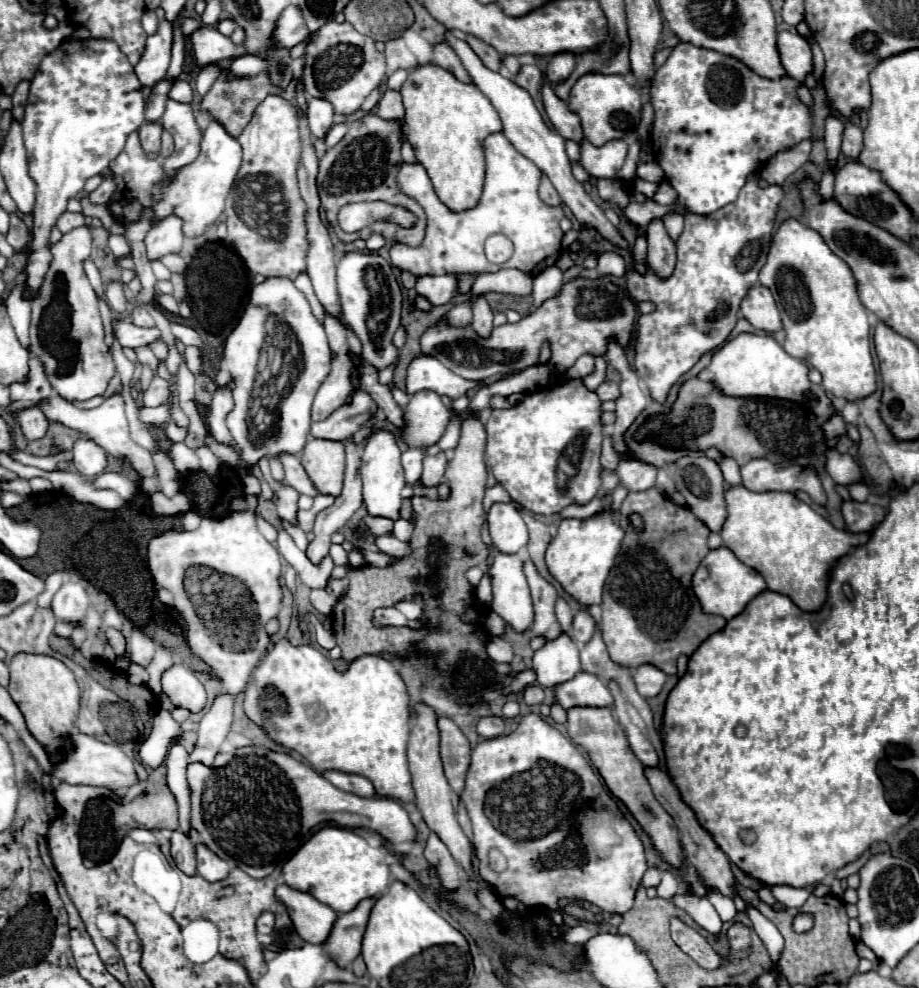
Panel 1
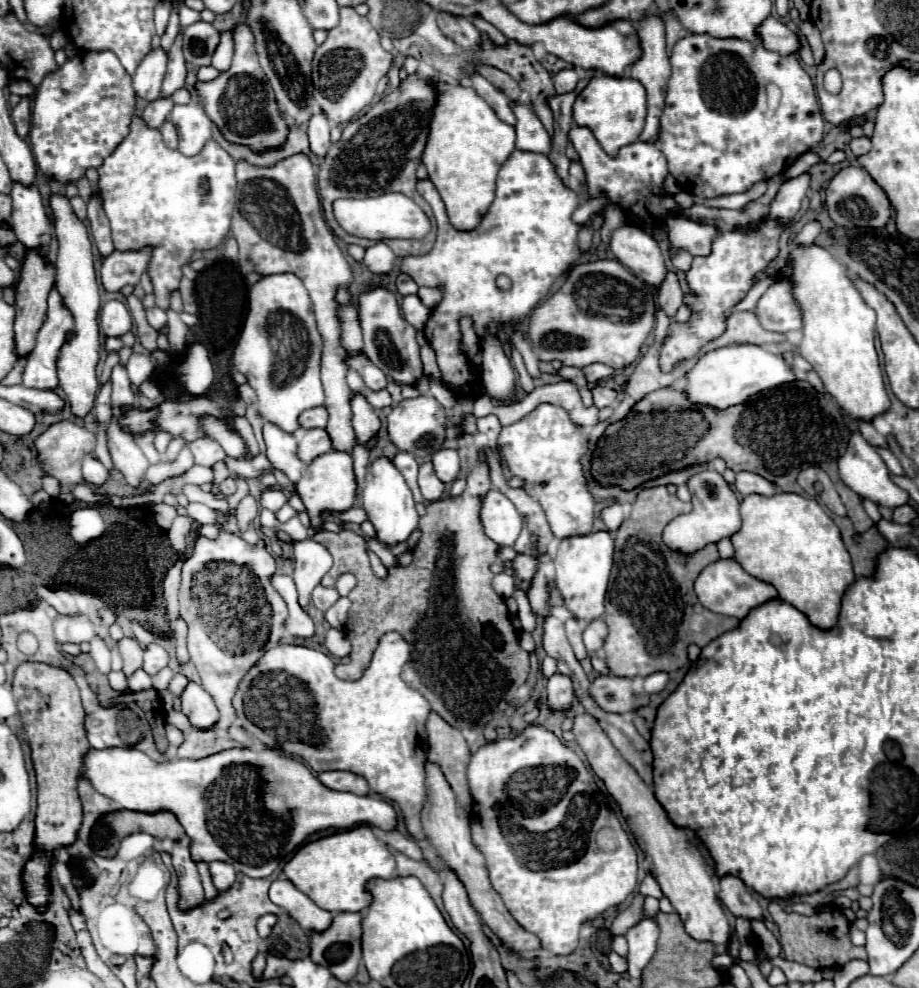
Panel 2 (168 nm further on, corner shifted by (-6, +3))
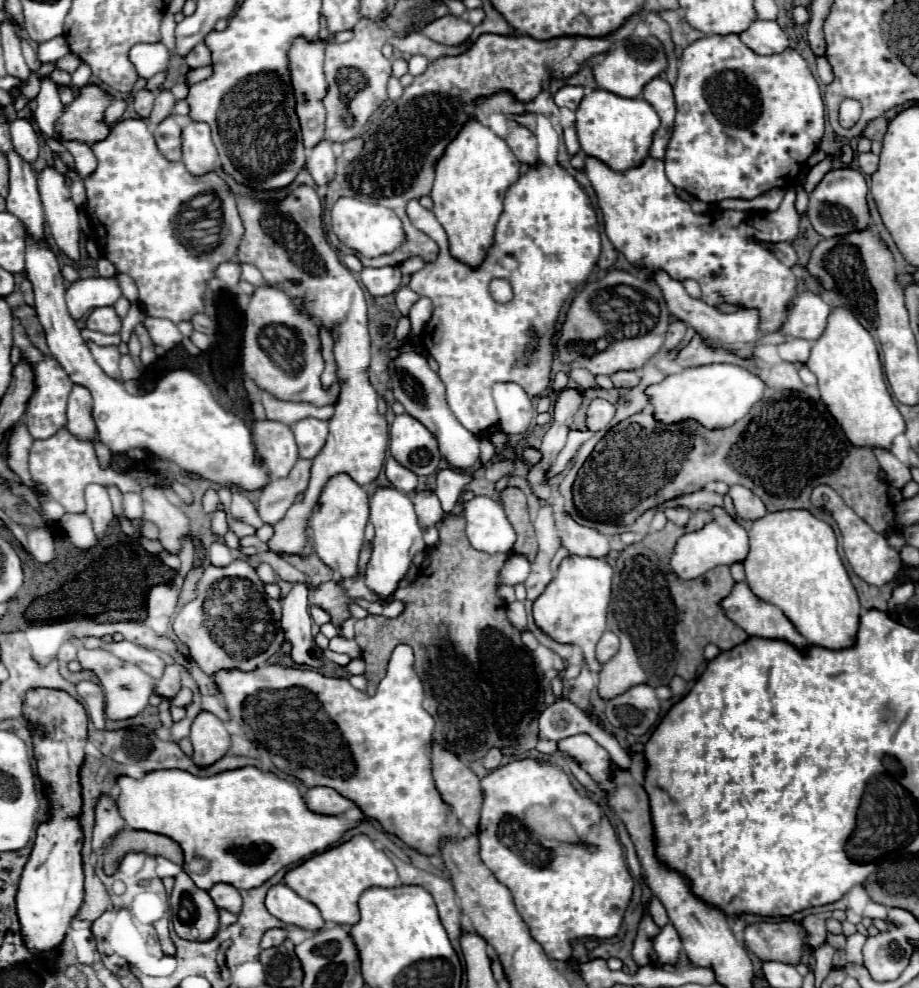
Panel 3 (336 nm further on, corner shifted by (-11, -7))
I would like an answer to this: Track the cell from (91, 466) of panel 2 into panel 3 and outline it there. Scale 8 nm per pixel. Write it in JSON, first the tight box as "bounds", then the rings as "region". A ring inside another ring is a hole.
{"bounds":[84,485,114,539],"region":[[[104,485],[86,487],[86,511],[84,513],[90,517],[96,537],[104,539],[106,529],[114,519],[112,505],[110,505],[110,499],[108,499],[108,491],[106,491]]]}

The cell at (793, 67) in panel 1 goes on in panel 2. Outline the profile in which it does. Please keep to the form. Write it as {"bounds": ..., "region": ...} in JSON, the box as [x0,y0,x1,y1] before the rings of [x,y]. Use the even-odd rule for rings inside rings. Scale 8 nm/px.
{"bounds":[759,17,803,55],"region":[[[775,17],[765,19],[763,25],[759,27],[759,33],[763,37],[763,47],[769,49],[769,51],[777,51],[781,55],[799,53],[801,47],[803,47],[799,35]]]}

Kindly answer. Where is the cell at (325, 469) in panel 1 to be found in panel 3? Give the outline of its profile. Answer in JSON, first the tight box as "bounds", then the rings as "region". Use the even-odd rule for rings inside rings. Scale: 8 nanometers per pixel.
{"bounds":[310,475,370,581],"region":[[[336,475],[326,483],[320,501],[312,513],[310,529],[316,555],[324,565],[340,573],[344,581],[358,577],[358,555],[364,543],[364,527],[368,521],[368,513],[370,507],[364,487],[354,483],[348,475]]]}

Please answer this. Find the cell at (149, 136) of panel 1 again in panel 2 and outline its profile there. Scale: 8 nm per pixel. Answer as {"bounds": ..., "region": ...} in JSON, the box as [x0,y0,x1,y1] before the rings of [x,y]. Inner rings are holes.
{"bounds":[139,99,173,129],"region":[[[155,99],[155,101],[151,101],[139,115],[141,115],[141,119],[151,127],[151,129],[159,129],[163,123],[165,123],[165,119],[167,119],[167,115],[171,113],[171,109],[173,109],[173,101],[171,99]]]}

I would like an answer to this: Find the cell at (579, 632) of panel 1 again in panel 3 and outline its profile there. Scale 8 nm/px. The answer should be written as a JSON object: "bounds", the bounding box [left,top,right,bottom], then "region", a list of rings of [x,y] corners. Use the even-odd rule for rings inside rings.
{"bounds":[596,631,618,665],"region":[[[606,631],[596,645],[596,659],[604,665],[616,655],[616,651],[618,651],[618,637],[612,631]]]}

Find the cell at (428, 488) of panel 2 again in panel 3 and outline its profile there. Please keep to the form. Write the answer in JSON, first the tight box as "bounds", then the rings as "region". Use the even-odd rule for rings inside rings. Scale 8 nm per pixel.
{"bounds":[412,491,444,529],"region":[[[430,491],[416,493],[412,503],[414,503],[414,511],[418,515],[418,523],[420,523],[422,529],[434,527],[444,519],[444,511],[440,507],[440,501],[438,501],[436,493],[430,493]]]}

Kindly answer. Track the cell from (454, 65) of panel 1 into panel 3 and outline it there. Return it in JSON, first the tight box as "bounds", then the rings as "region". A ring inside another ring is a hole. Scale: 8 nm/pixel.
{"bounds":[506,121,540,167],"region":[[[508,121],[508,129],[510,129],[510,135],[508,135],[506,143],[508,143],[510,151],[518,157],[520,163],[526,163],[528,167],[536,167],[540,163],[540,157],[538,157],[534,133],[530,133],[528,129],[520,127],[514,121]]]}

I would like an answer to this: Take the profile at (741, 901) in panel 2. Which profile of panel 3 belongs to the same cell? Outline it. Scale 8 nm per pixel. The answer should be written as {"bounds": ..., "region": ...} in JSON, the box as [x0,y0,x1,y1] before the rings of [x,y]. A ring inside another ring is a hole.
{"bounds":[746,915,828,965],"region":[[[816,915],[804,917],[800,925],[796,925],[794,921],[786,921],[786,923],[754,923],[746,927],[746,947],[760,961],[778,961],[786,965],[798,965],[802,959],[802,947],[808,947],[814,951],[820,945],[824,945],[826,939],[828,939],[826,923],[822,917],[816,917]]]}

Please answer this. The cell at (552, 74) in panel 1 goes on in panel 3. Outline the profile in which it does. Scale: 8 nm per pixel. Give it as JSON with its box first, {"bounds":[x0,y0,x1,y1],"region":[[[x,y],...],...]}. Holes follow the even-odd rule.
{"bounds":[554,85,584,109],"region":[[[566,85],[562,87],[556,95],[554,95],[554,103],[558,107],[568,107],[568,109],[578,109],[580,101],[584,97],[584,87],[572,87],[572,85]]]}

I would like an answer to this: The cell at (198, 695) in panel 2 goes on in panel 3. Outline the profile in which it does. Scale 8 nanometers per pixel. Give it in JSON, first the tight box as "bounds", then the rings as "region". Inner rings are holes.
{"bounds":[190,711,230,769],"region":[[[200,711],[192,723],[190,739],[194,745],[194,763],[202,769],[220,761],[230,751],[230,735],[226,725],[212,713]]]}

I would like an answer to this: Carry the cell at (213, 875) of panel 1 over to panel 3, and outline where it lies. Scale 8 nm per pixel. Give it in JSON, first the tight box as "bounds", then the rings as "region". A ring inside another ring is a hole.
{"bounds":[210,883,242,913],"region":[[[218,883],[214,885],[210,891],[210,897],[214,899],[216,907],[220,909],[226,909],[226,911],[232,911],[232,913],[238,913],[242,909],[242,897],[240,897],[240,891],[232,885],[226,885],[226,883]]]}

